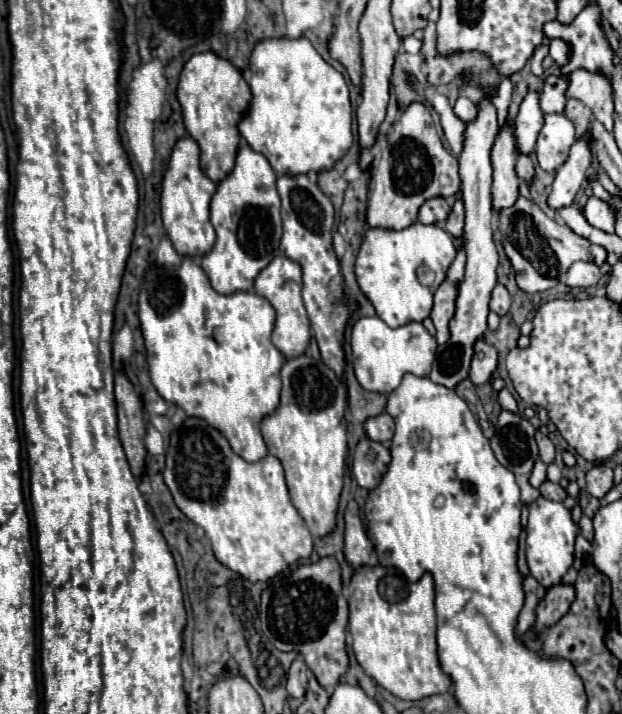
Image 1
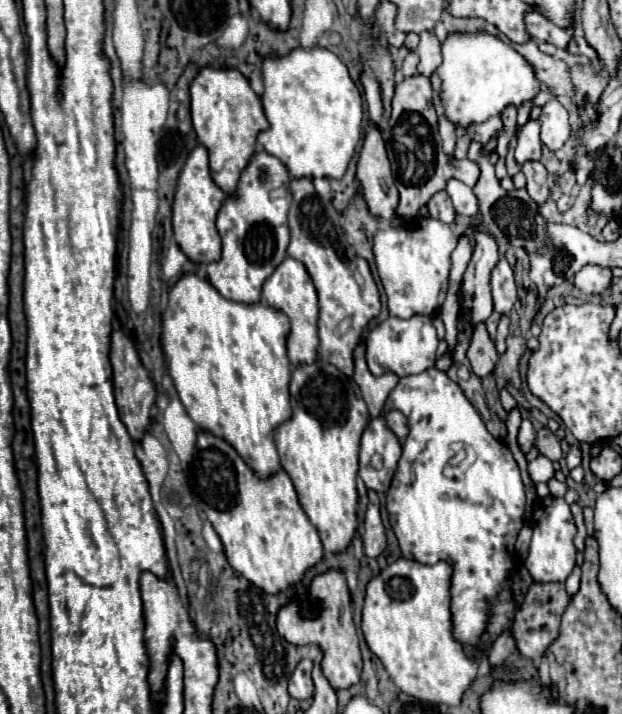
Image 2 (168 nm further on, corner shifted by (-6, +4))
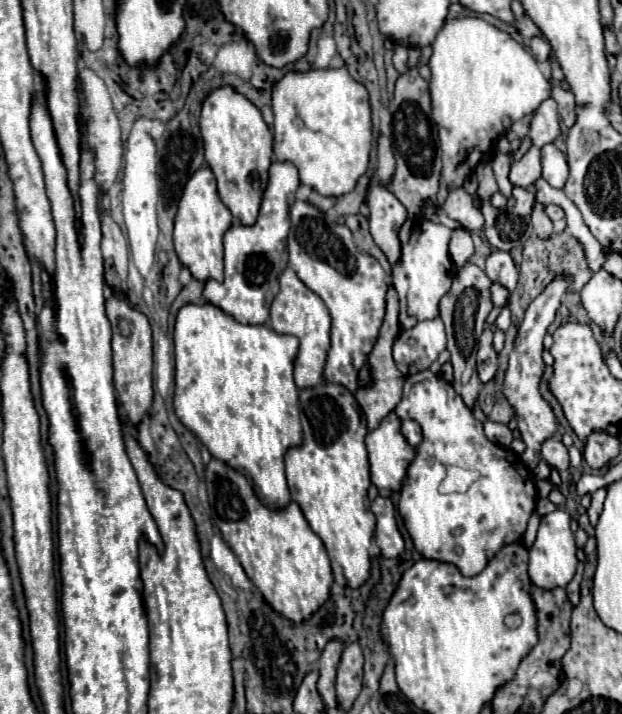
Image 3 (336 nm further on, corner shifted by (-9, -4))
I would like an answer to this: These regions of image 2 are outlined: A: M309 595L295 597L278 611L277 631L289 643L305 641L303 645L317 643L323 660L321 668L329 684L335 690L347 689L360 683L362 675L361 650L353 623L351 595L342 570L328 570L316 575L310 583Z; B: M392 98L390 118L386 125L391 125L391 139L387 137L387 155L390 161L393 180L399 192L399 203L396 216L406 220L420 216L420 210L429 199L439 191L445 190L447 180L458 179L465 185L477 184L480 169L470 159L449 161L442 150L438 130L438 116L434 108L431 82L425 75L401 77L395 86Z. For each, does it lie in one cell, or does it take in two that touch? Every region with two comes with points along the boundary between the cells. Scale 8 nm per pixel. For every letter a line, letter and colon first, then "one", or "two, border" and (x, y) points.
A: one
B: one

